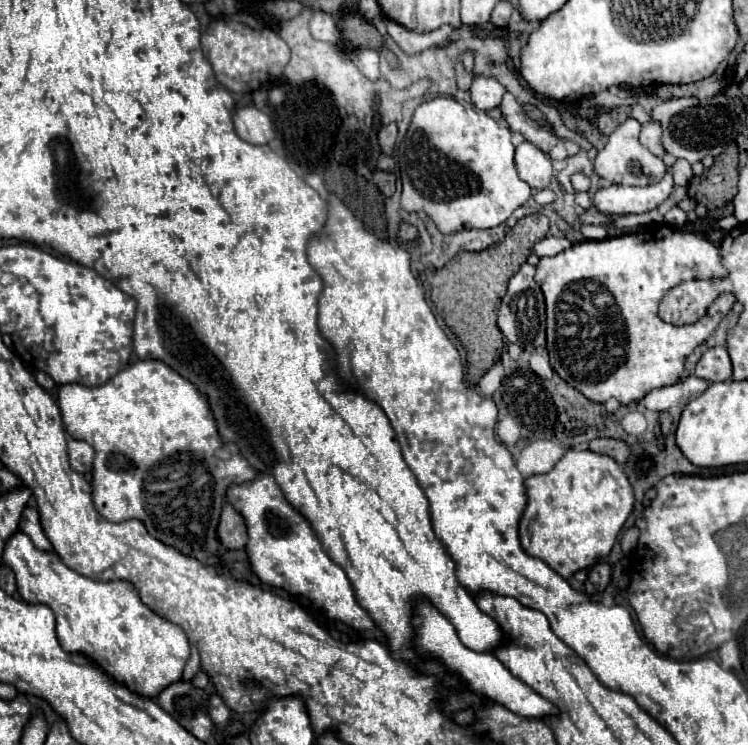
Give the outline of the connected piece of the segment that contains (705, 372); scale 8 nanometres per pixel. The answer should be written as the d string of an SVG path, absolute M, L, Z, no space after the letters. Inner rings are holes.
M723 346L709 348L701 360L697 362L697 368L693 372L697 378L703 378L707 382L725 382L731 378L731 360Z

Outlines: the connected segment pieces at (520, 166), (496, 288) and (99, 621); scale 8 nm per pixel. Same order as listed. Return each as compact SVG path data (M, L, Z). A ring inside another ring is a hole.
M521 142L515 148L515 168L519 178L525 180L535 190L547 188L553 176L551 158L531 142Z
M531 214L521 218L515 228L509 230L503 242L489 246L479 254L459 252L447 266L441 270L427 270L423 272L423 284L427 288L431 300L437 308L441 308L445 324L453 330L453 334L461 340L467 352L467 382L475 386L481 376L501 358L505 348L501 330L497 328L497 312L501 298L507 292L509 278L527 262L529 254L533 252L535 242L545 238L549 232L549 220L543 214ZM477 294L477 296L475 296Z
M17 530L15 534L7 538L3 554L1 554L1 564L9 566L15 572L17 592L25 602L31 602L31 604L43 602L53 608L57 618L59 644L67 652L87 654L89 658L99 662L99 666L103 666L103 670L107 670L111 678L115 678L117 682L123 682L125 686L131 686L131 690L135 690L137 694L147 694L147 698L155 698L165 686L181 680L185 662L189 658L189 640L185 632L177 624L161 618L147 604L143 604L137 588L131 582L127 580L101 582L101 580L91 580L83 574L77 574L75 570L67 568L55 552L43 552L35 548L31 538L21 530Z

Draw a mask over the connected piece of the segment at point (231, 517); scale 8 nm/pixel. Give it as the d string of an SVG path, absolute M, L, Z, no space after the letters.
M231 504L223 506L219 526L217 526L217 538L221 546L233 548L233 550L243 550L247 544L247 530L243 524L243 518Z

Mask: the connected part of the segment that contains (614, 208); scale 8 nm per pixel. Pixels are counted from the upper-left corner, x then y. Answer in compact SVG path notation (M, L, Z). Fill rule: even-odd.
M671 172L663 176L657 184L649 186L607 186L599 188L593 196L593 204L599 212L611 216L625 216L625 214L643 214L655 210L671 192L673 192L673 178Z

